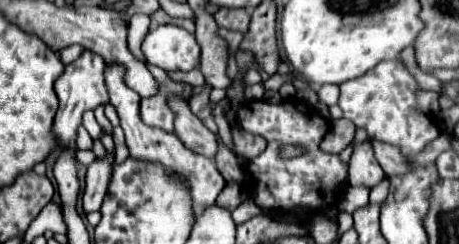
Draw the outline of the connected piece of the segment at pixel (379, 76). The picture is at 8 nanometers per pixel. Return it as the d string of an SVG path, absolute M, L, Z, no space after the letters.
M400 60L380 62L376 68L368 70L364 76L340 84L338 106L342 108L344 118L352 120L356 128L366 128L372 140L400 146L404 156L414 156L430 140L440 136L436 118L422 112L414 112L418 108L416 90L420 90L420 86L416 84L412 74L404 68Z

